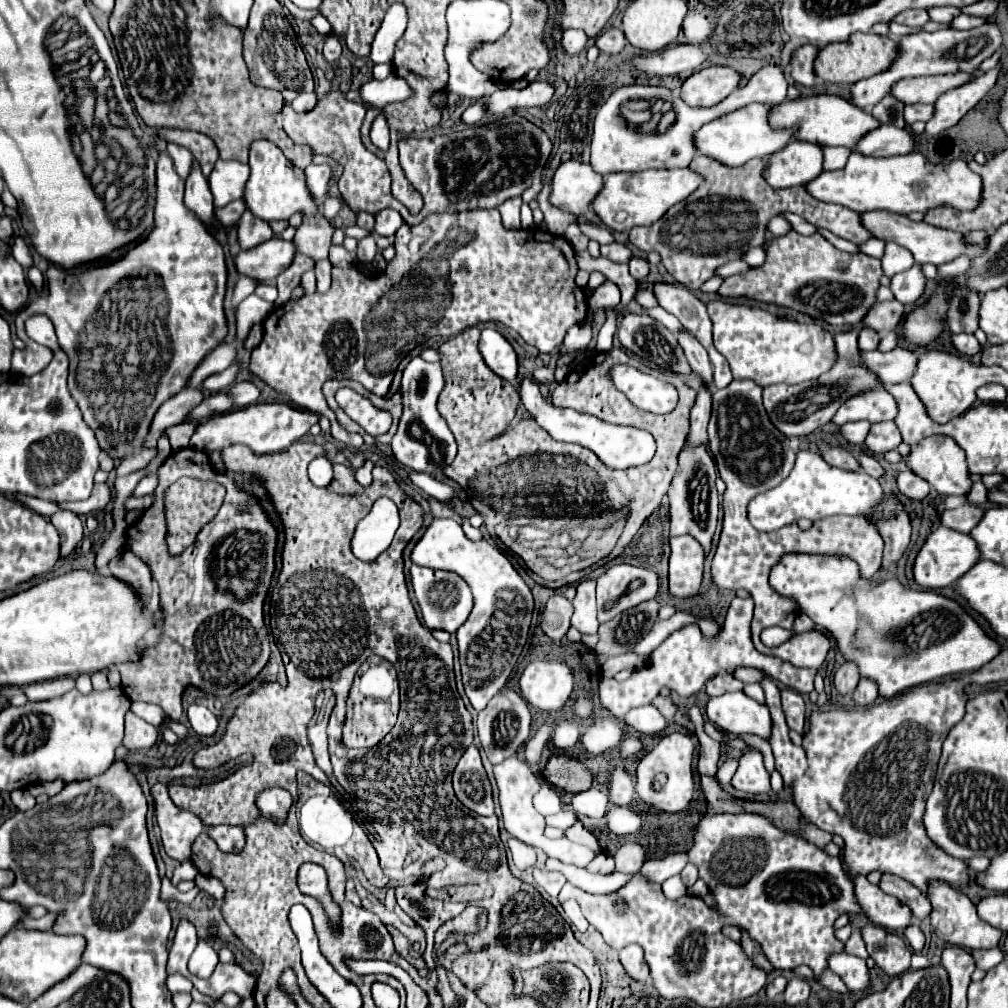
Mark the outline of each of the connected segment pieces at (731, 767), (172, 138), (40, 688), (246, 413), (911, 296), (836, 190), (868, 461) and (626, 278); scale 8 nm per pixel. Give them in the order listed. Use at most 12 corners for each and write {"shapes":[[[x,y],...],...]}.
{"shapes":[[[728,759],[718,767],[716,777],[726,789],[738,769],[738,759]],[[158,129],[166,143],[192,151],[206,177],[218,161],[208,135],[182,129]],[[72,677],[26,685],[28,701],[48,701],[74,689]],[[254,403],[206,419],[194,449],[242,443],[276,453],[306,435],[316,415]],[[914,263],[890,287],[904,305],[924,303],[926,277]],[[870,157],[806,189],[856,213],[982,203],[964,159]],[[868,453],[860,455],[864,473],[874,479],[884,477],[882,465]],[[578,253],[578,267],[598,271],[616,283],[622,305],[628,305],[636,293],[628,265],[606,257]]]}

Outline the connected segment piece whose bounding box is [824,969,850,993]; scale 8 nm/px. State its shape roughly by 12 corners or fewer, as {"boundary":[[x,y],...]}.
{"boundary":[[830,969],[824,977],[824,987],[850,993],[838,975],[834,975]]}

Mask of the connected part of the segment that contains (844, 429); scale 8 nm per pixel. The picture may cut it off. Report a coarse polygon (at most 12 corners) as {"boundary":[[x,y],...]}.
{"boundary":[[852,421],[840,427],[850,445],[862,445],[870,423]]}

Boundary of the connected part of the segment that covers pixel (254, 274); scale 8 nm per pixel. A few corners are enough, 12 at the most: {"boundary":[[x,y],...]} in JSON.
{"boundary":[[270,239],[240,251],[240,275],[274,285],[290,267],[294,241]]}

